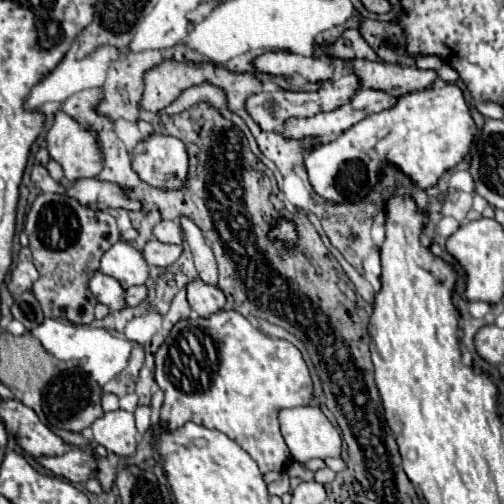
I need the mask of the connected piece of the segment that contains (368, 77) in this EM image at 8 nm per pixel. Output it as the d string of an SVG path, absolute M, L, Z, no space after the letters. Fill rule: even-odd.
M366 59L348 61L356 67L356 75L364 79L364 87L388 91L390 95L402 97L414 91L432 89L438 83L438 73L434 69L418 69L414 65L410 67L398 67L390 63L372 63Z

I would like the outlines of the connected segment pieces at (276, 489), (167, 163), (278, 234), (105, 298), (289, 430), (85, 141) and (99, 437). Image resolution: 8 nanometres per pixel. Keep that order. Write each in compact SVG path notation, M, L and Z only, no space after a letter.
M286 472L281 474L281 480L268 485L268 491L271 495L281 497L290 491L290 478Z
M152 133L142 139L130 153L132 169L138 177L162 189L178 189L188 173L188 153L180 139Z
M280 219L276 223L276 227L270 231L270 235L272 235L272 239L286 241L286 245L294 245L296 237L298 237L296 235L296 227L294 227L294 223L290 219Z
M100 271L92 277L90 291L94 293L98 303L110 307L112 311L120 311L120 309L126 307L126 299L124 299L126 291L122 289L122 285L116 279L102 275Z
M316 405L280 411L280 427L282 427L282 435L284 435L284 441L286 441L292 457L300 463L306 463L314 457L326 459L326 457L340 457L342 455L340 431L328 421L328 417Z
M64 111L56 113L54 125L48 131L46 141L48 141L50 157L64 167L64 175L66 175L66 179L70 183L74 183L78 179L86 179L86 177L96 177L102 171L102 167L104 167L102 151L100 151L100 145L96 141L96 133L92 129L82 127L76 119L72 119L70 115L66 115Z
M122 409L104 413L104 417L92 423L92 431L94 431L96 443L104 445L110 453L128 457L138 447L138 441L136 441L138 431L134 425L134 413L128 413Z

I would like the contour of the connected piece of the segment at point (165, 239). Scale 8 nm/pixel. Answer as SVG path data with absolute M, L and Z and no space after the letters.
M160 221L156 227L154 227L154 235L158 241L162 243L182 243L184 239L184 231L180 227L178 221Z

